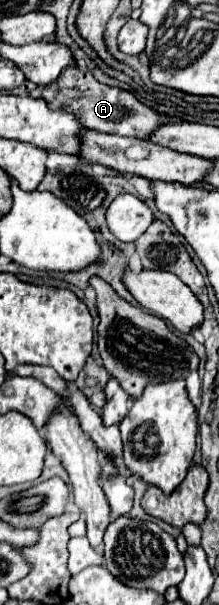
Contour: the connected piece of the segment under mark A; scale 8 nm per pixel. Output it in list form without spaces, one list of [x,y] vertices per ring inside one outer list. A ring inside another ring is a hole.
[[[68,66],[60,78],[54,84],[48,84],[42,92],[42,98],[50,104],[50,108],[66,108],[78,114],[82,118],[80,122],[88,126],[90,130],[106,132],[106,134],[118,134],[128,138],[140,138],[148,140],[158,126],[166,124],[166,116],[158,110],[142,104],[132,92],[122,88],[112,88],[102,82],[98,82],[90,72],[80,70],[78,66]]]

